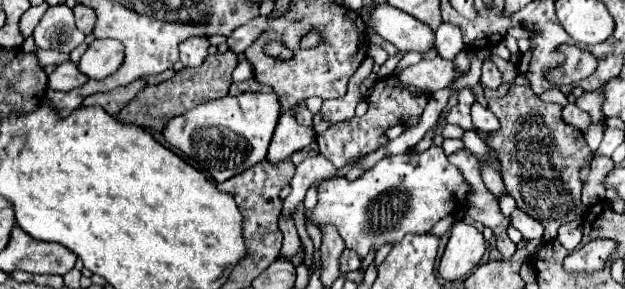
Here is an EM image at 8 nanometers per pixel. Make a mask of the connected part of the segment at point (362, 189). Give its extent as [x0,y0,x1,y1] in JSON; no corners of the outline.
[308,147,470,257]

